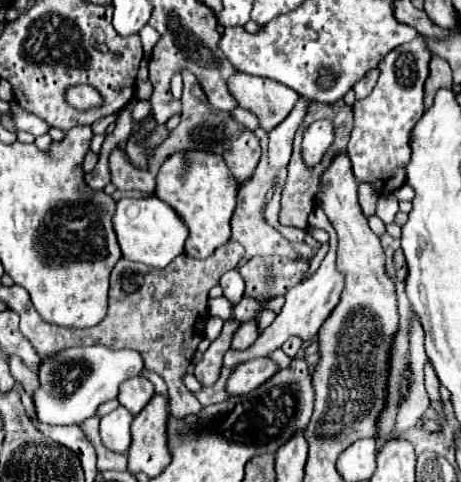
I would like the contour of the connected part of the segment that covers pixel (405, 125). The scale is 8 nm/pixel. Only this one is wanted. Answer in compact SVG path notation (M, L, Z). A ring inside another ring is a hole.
M422 38L406 42L380 62L380 78L370 96L354 102L354 128L348 142L348 156L358 182L368 182L376 194L388 196L404 182L404 168L410 162L410 130L424 114L424 80L428 78L430 50Z

